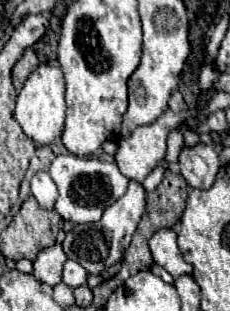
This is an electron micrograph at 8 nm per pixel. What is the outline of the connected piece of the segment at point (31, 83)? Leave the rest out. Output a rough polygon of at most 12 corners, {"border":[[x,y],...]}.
{"border":[[40,64],[16,98],[24,134],[44,146],[64,130],[64,76]]}

